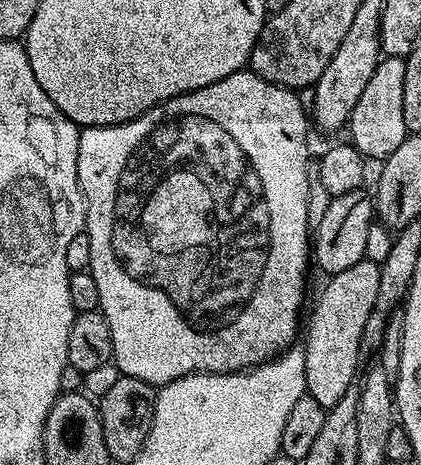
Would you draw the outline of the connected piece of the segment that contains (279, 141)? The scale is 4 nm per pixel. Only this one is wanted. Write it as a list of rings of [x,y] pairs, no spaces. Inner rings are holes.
[[[244,68],[233,72],[233,76],[225,76],[225,80],[217,80],[217,84],[209,84],[205,88],[197,88],[188,94],[165,100],[161,104],[149,108],[149,112],[128,122],[112,126],[84,126],[80,129],[79,143],[77,144],[77,176],[79,177],[79,187],[83,189],[83,200],[87,203],[85,232],[89,236],[89,256],[91,257],[89,269],[93,280],[97,280],[99,310],[102,311],[104,320],[108,322],[109,336],[112,338],[111,357],[114,364],[118,366],[120,375],[135,377],[139,381],[145,381],[150,386],[158,388],[167,386],[173,380],[190,374],[232,374],[238,370],[250,370],[253,366],[268,362],[270,358],[275,358],[283,351],[291,349],[293,343],[300,337],[299,313],[303,310],[303,289],[307,286],[307,262],[309,266],[313,258],[313,226],[307,220],[307,197],[309,196],[307,122],[309,126],[308,111],[303,108],[296,91],[286,90],[283,86],[273,84],[269,80],[251,73],[250,69]]]

